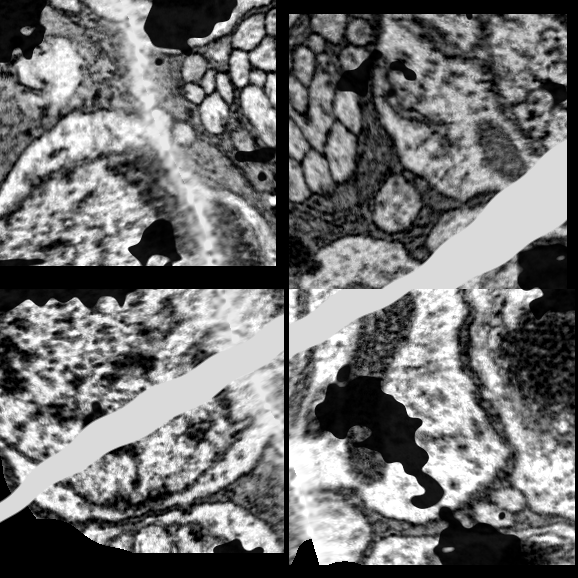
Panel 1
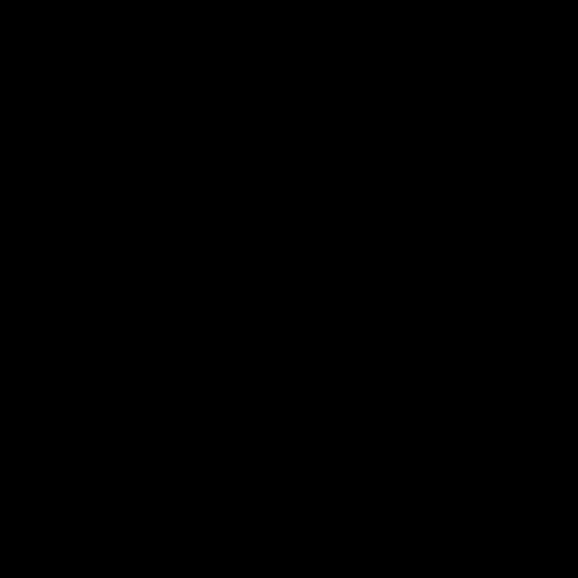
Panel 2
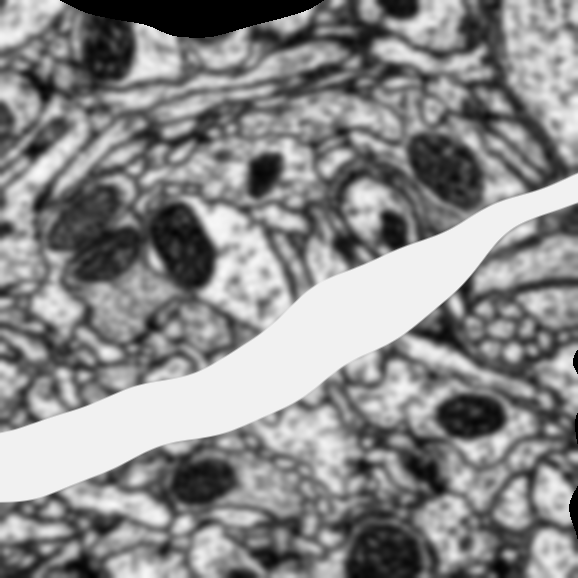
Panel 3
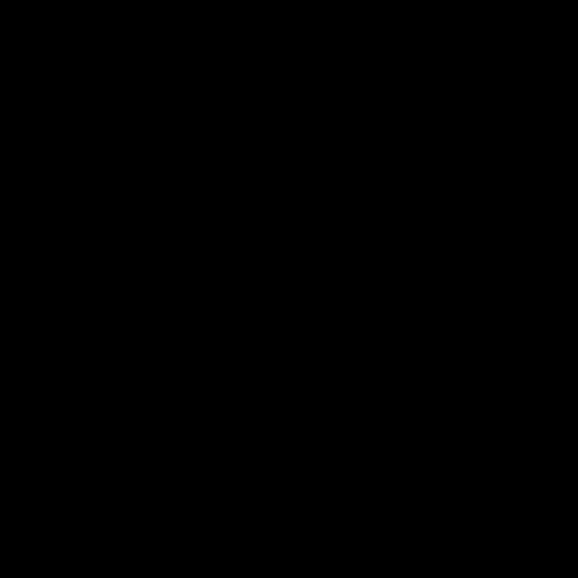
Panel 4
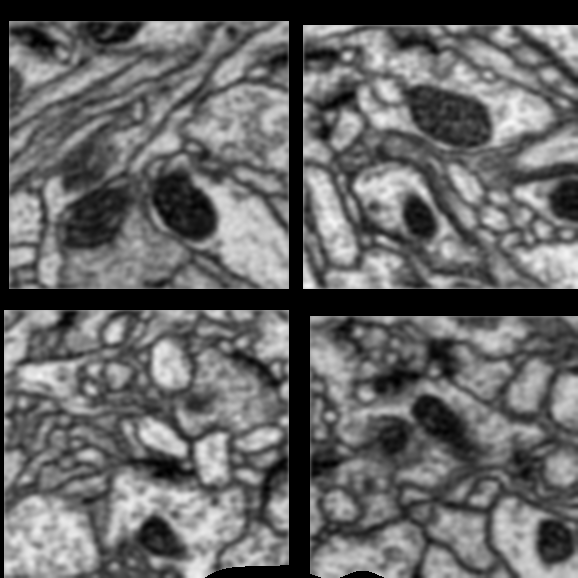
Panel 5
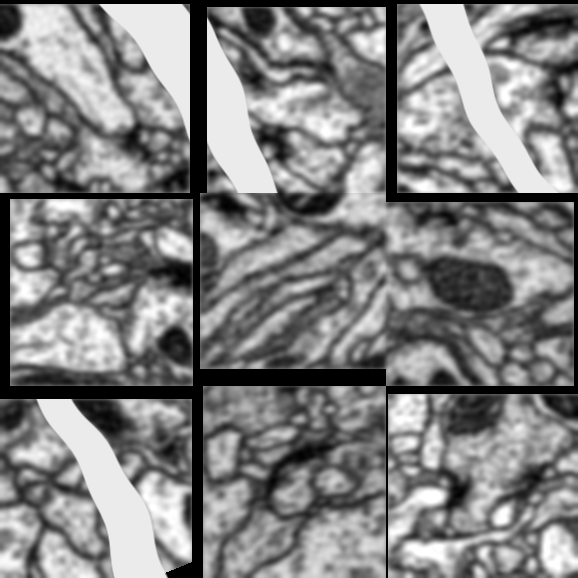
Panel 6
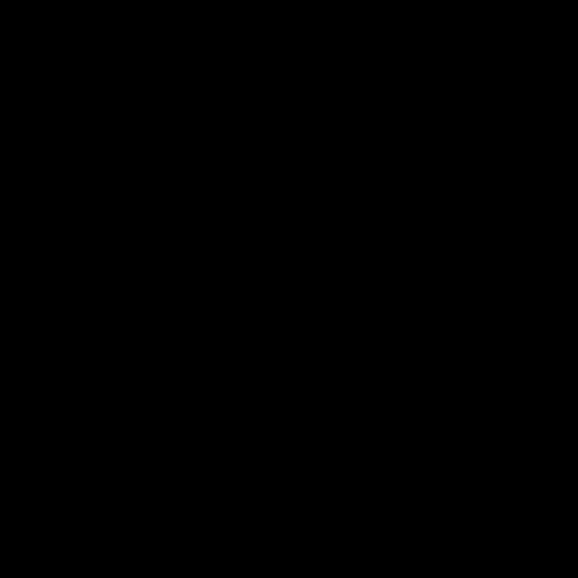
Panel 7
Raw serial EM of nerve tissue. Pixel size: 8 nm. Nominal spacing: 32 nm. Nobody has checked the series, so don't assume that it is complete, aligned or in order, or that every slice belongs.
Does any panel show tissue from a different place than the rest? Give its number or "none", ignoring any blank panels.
1

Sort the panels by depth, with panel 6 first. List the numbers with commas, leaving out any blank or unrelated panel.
6, 5, 3

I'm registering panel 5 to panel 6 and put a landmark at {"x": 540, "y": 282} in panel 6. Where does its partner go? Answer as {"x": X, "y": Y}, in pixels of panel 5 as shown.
{"x": 521, "y": 123}

